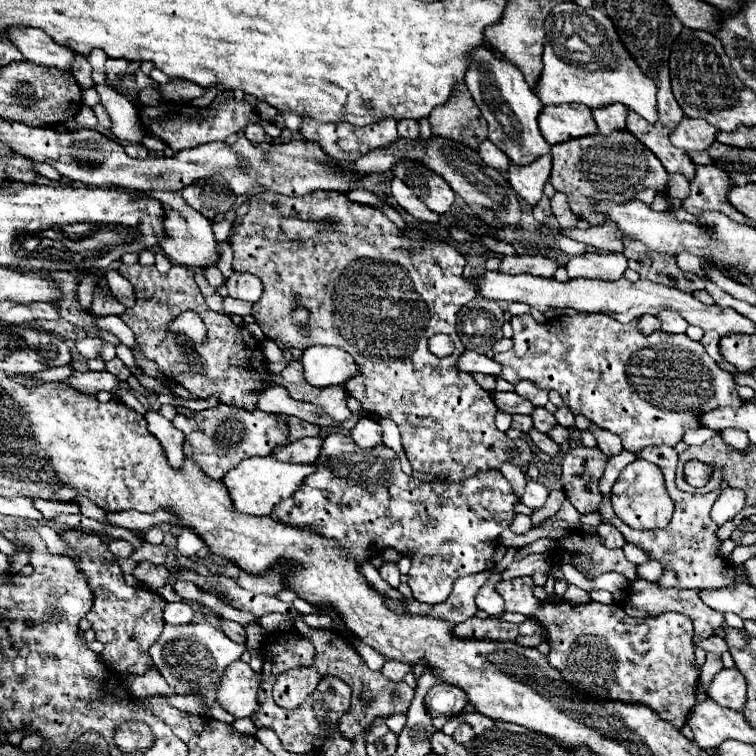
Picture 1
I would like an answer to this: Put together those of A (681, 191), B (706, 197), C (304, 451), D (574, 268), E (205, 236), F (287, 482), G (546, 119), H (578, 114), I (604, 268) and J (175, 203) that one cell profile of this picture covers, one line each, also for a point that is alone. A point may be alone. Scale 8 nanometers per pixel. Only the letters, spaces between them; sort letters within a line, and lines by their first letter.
A
B
C
D I
E J
F
G H

